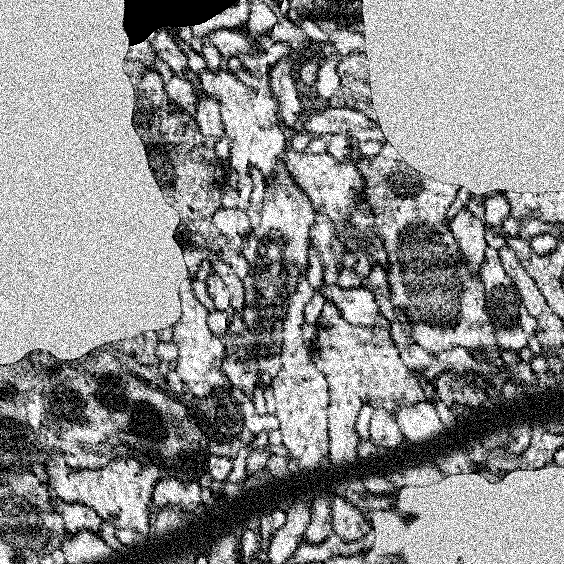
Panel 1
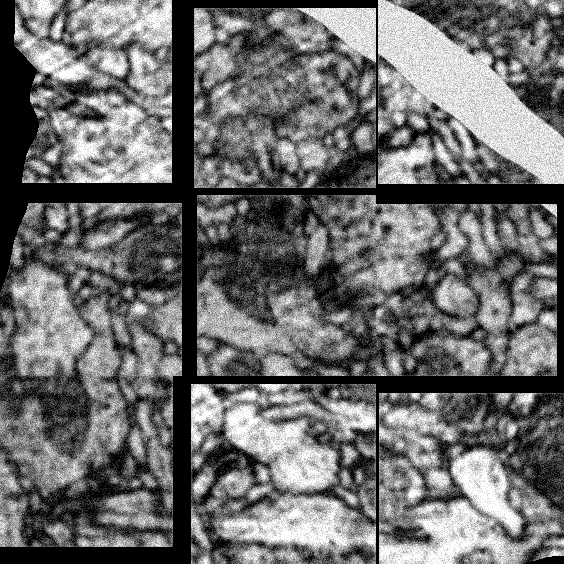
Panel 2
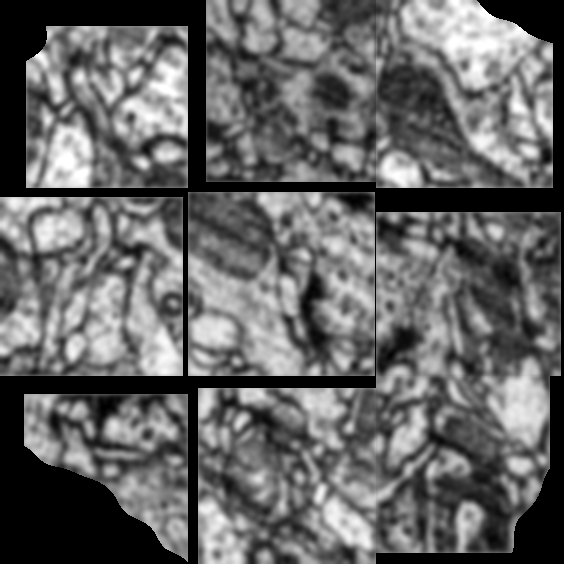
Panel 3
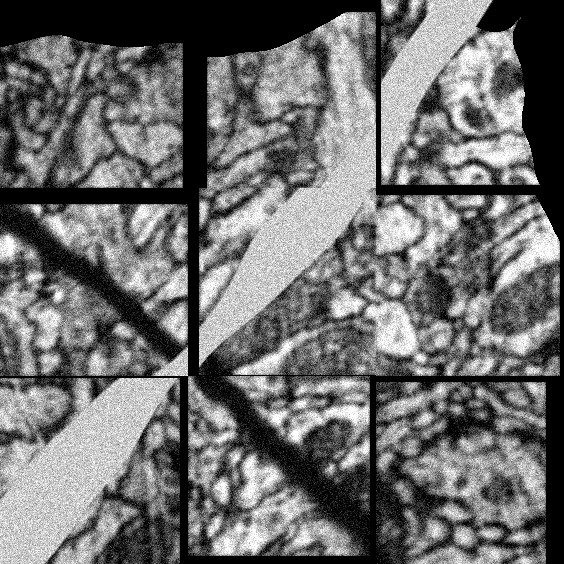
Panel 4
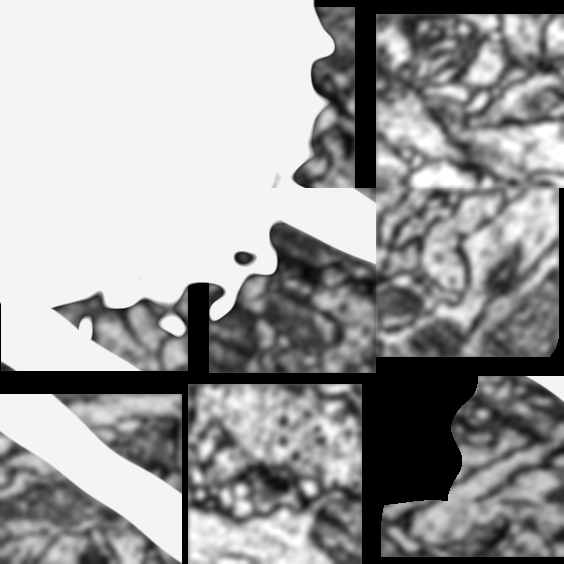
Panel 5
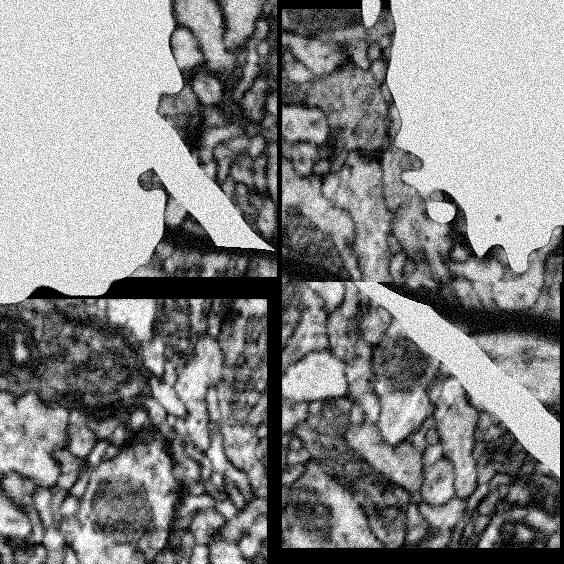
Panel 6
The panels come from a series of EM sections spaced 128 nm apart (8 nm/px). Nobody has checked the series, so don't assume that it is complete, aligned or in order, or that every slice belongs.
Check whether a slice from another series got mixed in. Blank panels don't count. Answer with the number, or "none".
none

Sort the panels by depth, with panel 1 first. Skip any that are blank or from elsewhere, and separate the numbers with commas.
1, 6, 4, 5, 3, 2

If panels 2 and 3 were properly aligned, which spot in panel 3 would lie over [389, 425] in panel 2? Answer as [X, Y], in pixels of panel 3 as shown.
[296, 460]

